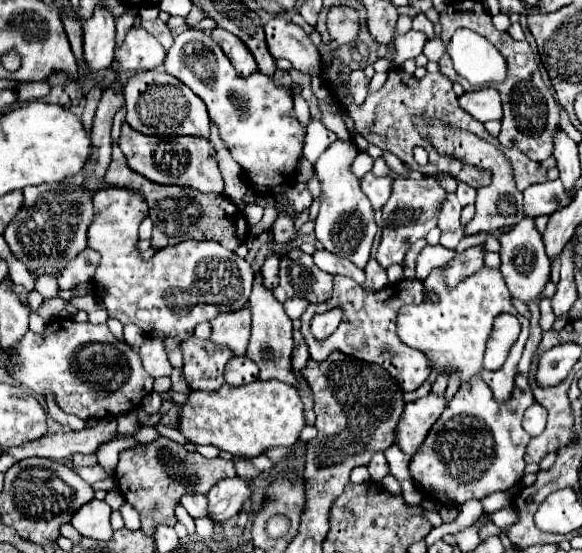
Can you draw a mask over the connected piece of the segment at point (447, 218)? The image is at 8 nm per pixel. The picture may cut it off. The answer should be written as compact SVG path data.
M448 194L448 198L444 200L440 218L438 218L438 228L442 232L454 232L460 228L460 202L456 200L456 194Z

